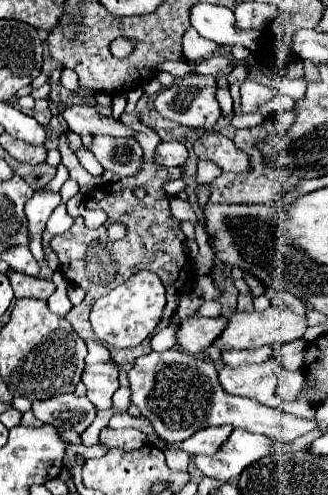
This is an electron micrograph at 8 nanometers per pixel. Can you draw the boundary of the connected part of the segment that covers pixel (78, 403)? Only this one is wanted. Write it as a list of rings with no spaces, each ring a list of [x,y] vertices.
[[[60,394],[48,400],[32,402],[34,416],[50,426],[74,430],[82,434],[94,420],[96,408],[88,402],[88,398],[78,398],[74,394]]]

